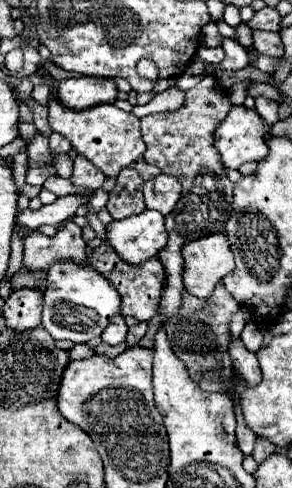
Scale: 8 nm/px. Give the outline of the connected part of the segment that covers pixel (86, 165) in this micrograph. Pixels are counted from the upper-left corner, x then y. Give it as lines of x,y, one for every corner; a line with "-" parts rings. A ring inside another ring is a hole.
81,156
75,158
75,168
73,168
73,176
71,176
73,186
97,190
97,188
101,188
103,182
105,182
105,174
101,174
101,170
97,170
87,158
81,158

